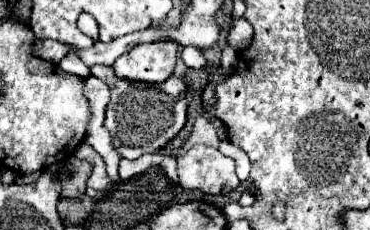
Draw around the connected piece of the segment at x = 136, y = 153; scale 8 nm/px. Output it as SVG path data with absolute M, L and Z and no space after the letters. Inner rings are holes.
M93 65L91 75L105 81L111 89L105 127L111 131L115 149L123 159L133 161L145 153L155 153L183 129L187 117L187 101L185 101L187 87L179 77L169 77L163 83L129 81L117 77L113 67L107 65Z

